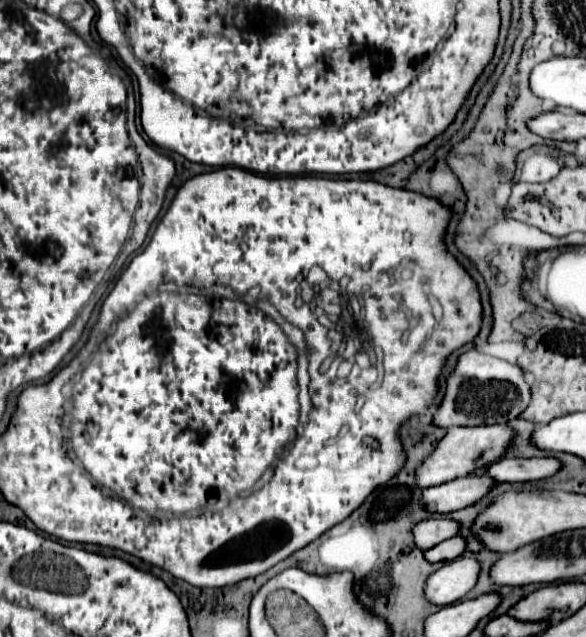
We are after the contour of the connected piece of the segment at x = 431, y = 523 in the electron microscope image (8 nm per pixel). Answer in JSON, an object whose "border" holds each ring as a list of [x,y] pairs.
{"border":[[[448,517],[428,519],[428,521],[418,523],[412,531],[414,531],[414,543],[418,543],[418,547],[422,551],[428,551],[434,545],[458,535],[460,523],[454,519],[448,519]]]}

